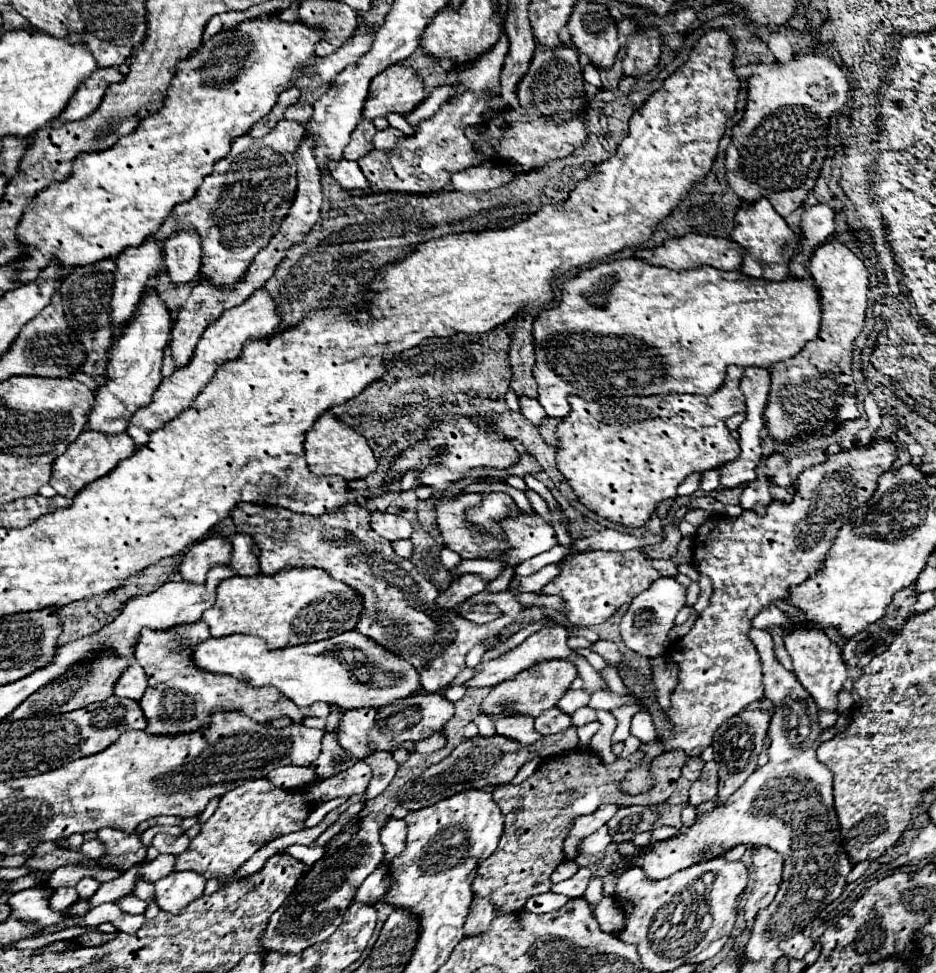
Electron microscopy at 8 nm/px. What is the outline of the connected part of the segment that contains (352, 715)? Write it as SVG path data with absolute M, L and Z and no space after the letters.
M359 708L349 710L337 728L339 744L355 758L367 758L373 748L369 746L369 732L375 726L377 710L373 708Z

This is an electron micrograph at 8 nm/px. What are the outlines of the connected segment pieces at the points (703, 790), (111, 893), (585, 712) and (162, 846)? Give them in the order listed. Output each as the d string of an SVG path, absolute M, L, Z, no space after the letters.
M707 762L701 770L699 780L695 780L691 784L689 790L689 806L699 806L703 802L713 800L717 794L717 764L715 762Z
M141 864L131 866L131 868L125 870L119 878L115 878L115 880L111 880L111 882L103 882L103 884L99 886L99 890L89 898L91 908L95 908L95 906L99 906L99 904L105 904L105 902L115 902L117 898L121 898L121 896L125 896L125 894L131 894L133 884L135 884L135 878L137 878L137 874L139 874L139 866L141 866Z
M581 708L581 710L577 710L575 714L571 714L571 718L573 718L573 726L583 726L583 724L587 724L587 722L593 722L593 720L597 720L597 716L595 716L595 712L591 710L591 708Z
M157 834L153 838L153 846L159 850L159 852L167 852L167 854L175 854L179 856L181 852L185 852L189 848L189 838L185 834L181 836L169 836L169 834Z

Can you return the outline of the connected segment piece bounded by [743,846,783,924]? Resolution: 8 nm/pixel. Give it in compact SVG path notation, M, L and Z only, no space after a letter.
M759 846L753 852L753 870L755 870L755 884L743 908L743 916L749 924L755 920L755 914L761 908L767 908L771 904L771 898L775 898L783 872L783 856L767 846Z

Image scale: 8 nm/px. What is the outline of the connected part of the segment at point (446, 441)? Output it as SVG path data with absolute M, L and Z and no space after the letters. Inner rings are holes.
M451 416L441 420L431 428L427 438L419 442L419 446L405 450L391 466L391 474L385 478L385 482L391 482L395 474L403 474L407 470L417 470L421 484L427 484L437 490L445 490L451 482L463 478L465 472L477 466L489 466L489 468L509 468L511 464L517 462L517 450L509 444L509 440L501 434L495 434L493 430L487 428L489 422L485 420L469 420L463 416ZM439 448L445 448L441 454L441 462L429 466L429 458L437 454Z

